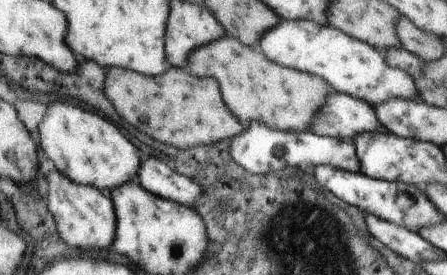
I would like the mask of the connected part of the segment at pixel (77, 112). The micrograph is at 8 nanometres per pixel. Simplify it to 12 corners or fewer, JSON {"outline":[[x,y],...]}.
{"outline":[[52,103],[41,146],[68,178],[112,194],[144,160],[116,123]]}

